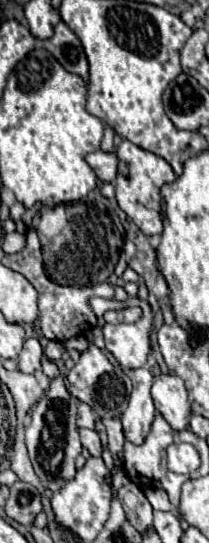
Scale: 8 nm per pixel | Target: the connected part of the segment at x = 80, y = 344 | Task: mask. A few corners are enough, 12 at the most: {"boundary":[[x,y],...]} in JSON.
{"boundary":[[75,336],[64,345],[67,350],[74,349],[81,354],[91,343],[84,336]]}

